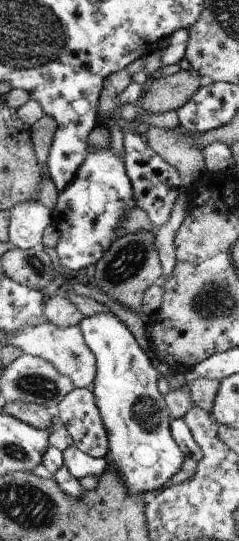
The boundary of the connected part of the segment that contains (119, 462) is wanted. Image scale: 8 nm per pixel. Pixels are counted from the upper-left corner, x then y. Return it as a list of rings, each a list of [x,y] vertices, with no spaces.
[[[98,311],[95,316],[84,317],[79,326],[97,358],[97,377],[90,388],[108,436],[109,450],[103,458],[93,458],[72,444],[63,451],[64,464],[78,479],[104,476],[112,465],[130,494],[149,496],[180,471],[185,456],[173,435],[168,435],[171,415],[165,397],[158,393],[160,373],[129,328],[112,313]]]

